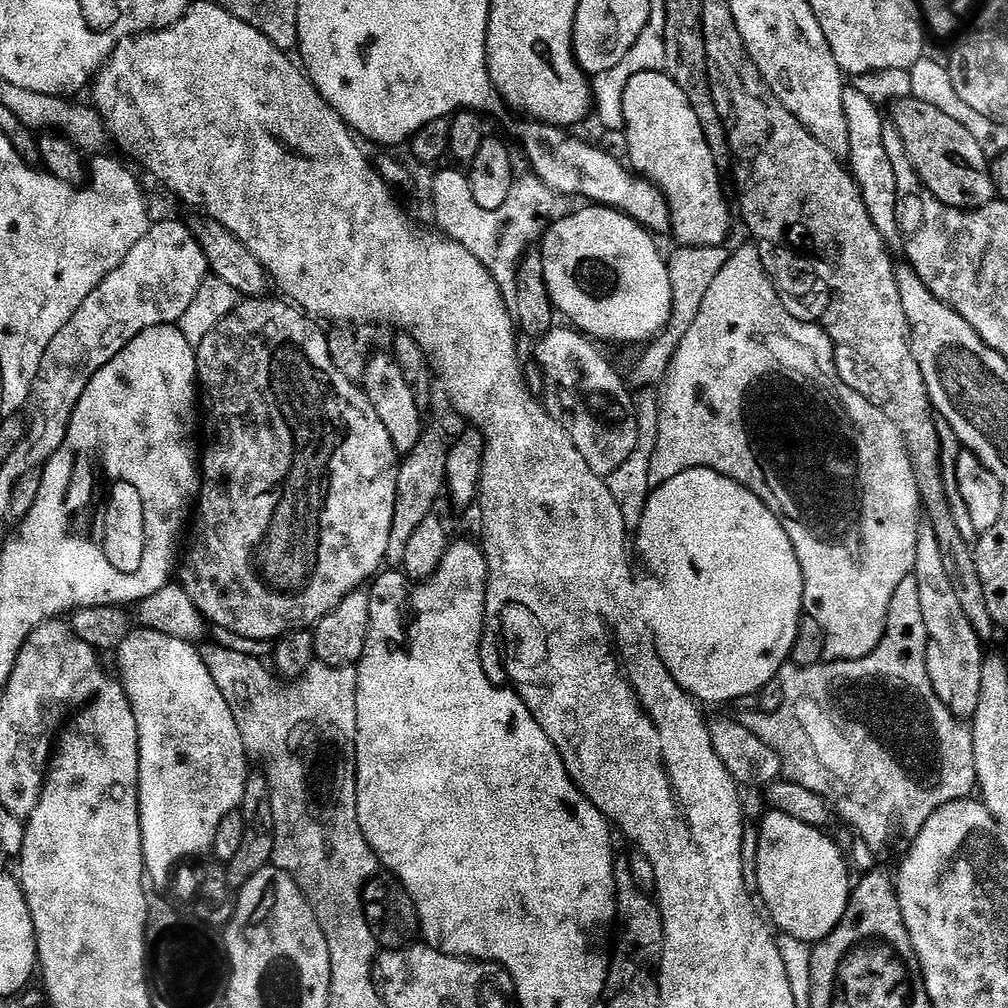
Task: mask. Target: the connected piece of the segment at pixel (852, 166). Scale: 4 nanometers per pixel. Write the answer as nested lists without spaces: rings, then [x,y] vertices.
[[[851,86],[845,87],[842,106],[846,112],[846,130],[850,134],[850,150],[846,153],[847,167],[860,188],[862,198],[866,202],[866,210],[870,210],[870,218],[874,218],[874,226],[878,226],[878,234],[882,234],[889,249],[903,249],[904,236],[900,233],[898,218],[900,204],[896,201],[898,182],[894,179],[890,154],[886,154],[886,142],[882,142],[886,122],[884,118],[880,118],[881,109]]]

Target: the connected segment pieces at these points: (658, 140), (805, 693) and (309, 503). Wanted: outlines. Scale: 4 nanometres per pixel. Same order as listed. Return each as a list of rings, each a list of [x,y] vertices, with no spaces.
[[[667,71],[634,74],[634,78],[630,78],[630,86],[626,86],[626,98],[622,98],[622,110],[623,135],[628,136],[627,159],[639,175],[651,180],[667,196],[668,205],[672,208],[672,229],[674,236],[680,239],[679,243],[690,247],[723,245],[732,228],[732,212],[720,185],[720,168],[716,165],[719,164],[718,157],[710,150],[706,134],[702,134],[702,122],[698,122],[698,114],[694,114],[690,98],[682,94],[682,86],[678,86]]]
[[[915,574],[902,578],[898,590],[894,590],[894,598],[888,607],[888,617],[884,626],[884,636],[878,642],[878,646],[866,658],[857,660],[834,660],[821,662],[803,668],[791,662],[780,667],[778,679],[782,682],[782,694],[784,701],[777,712],[762,712],[753,710],[746,717],[746,723],[751,732],[758,734],[766,746],[770,746],[780,756],[782,772],[786,779],[792,784],[806,786],[806,790],[814,790],[832,805],[833,809],[864,839],[864,844],[872,852],[884,852],[892,844],[892,839],[900,840],[903,836],[915,838],[926,826],[930,814],[942,810],[955,800],[967,800],[977,791],[976,763],[974,762],[974,742],[972,741],[972,729],[961,717],[955,716],[949,708],[944,705],[942,698],[934,694],[934,686],[930,682],[928,673],[928,631],[926,622],[922,622],[922,606],[918,602],[918,578]]]
[[[248,298],[240,302],[228,317],[223,318],[206,335],[202,344],[195,347],[202,408],[208,411],[208,449],[202,452],[202,483],[198,515],[195,517],[196,541],[192,544],[192,553],[179,579],[209,625],[225,627],[244,638],[275,642],[290,632],[311,629],[319,620],[326,618],[326,614],[330,614],[330,610],[334,610],[342,598],[363,589],[385,567],[402,456],[396,451],[394,442],[390,442],[390,434],[386,426],[382,426],[382,418],[378,418],[374,406],[370,406],[370,398],[364,393],[363,387],[357,381],[346,378],[338,366],[330,366],[332,359],[325,329],[320,329],[316,325],[319,323],[299,307],[283,299],[268,299]]]

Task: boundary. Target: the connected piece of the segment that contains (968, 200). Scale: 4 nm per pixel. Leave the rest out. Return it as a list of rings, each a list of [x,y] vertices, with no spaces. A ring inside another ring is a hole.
[[[912,95],[891,105],[891,124],[898,130],[906,146],[906,154],[930,194],[951,208],[971,210],[993,203],[997,199],[996,183],[992,180],[990,158],[970,135],[962,122],[954,122],[942,110],[922,102]]]

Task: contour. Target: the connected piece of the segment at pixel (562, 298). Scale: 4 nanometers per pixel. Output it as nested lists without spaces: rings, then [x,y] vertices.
[[[584,206],[581,212],[572,212],[569,216],[564,216],[560,221],[557,219],[545,231],[542,237],[542,251],[544,254],[544,269],[546,270],[546,286],[550,290],[552,305],[555,306],[557,313],[564,316],[571,327],[581,331],[585,336],[593,341],[609,340],[612,344],[640,344],[651,342],[665,330],[668,320],[672,316],[672,286],[670,270],[668,269],[668,260],[665,253],[660,253],[657,237],[649,232],[647,228],[642,227],[637,220],[631,220],[624,212],[618,212],[615,208],[606,208],[603,206]]]

